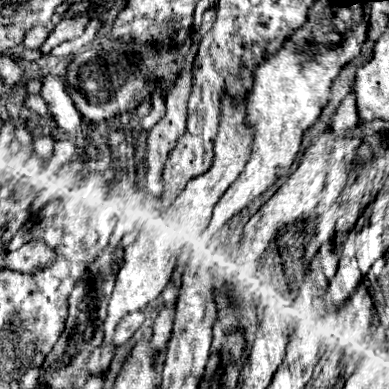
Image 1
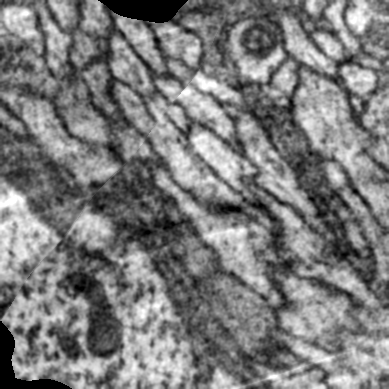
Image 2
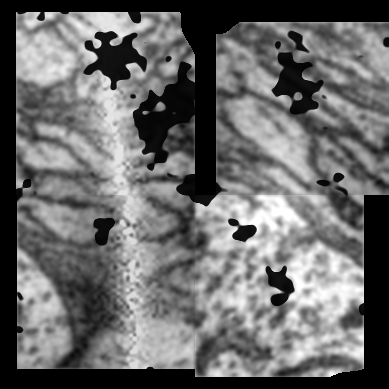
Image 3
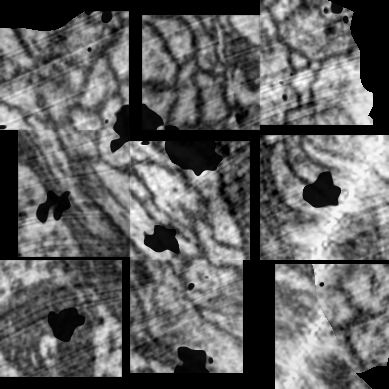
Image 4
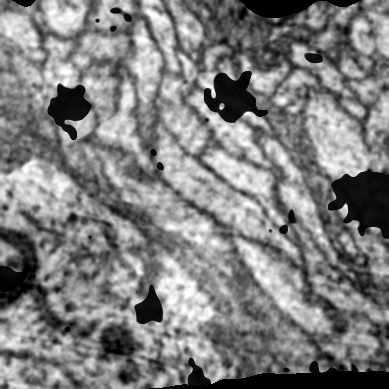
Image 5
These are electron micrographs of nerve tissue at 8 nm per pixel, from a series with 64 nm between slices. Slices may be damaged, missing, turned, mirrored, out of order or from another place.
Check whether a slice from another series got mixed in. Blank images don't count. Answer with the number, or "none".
1

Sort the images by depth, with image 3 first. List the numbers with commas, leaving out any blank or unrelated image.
3, 5, 2, 4

